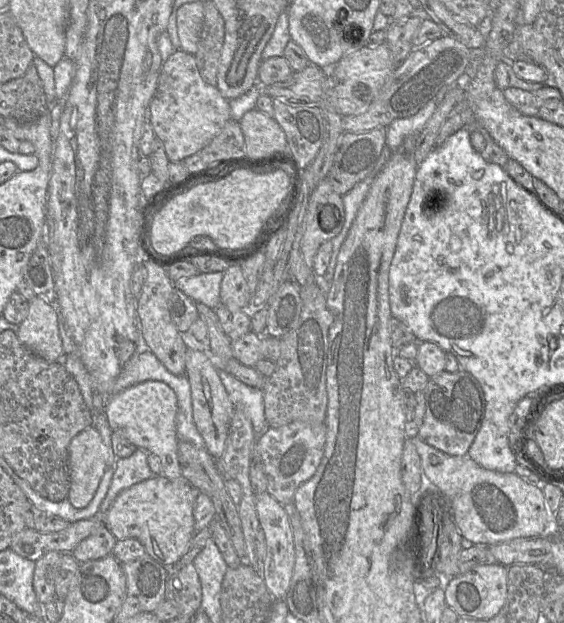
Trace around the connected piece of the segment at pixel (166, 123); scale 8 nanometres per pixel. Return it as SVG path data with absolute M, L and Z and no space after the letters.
M180 48L163 62L157 89L148 108L148 120L164 145L170 162L182 162L203 149L231 119L229 101L216 86L205 83L194 55Z

